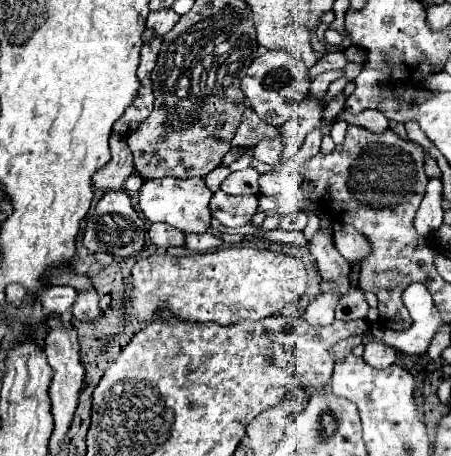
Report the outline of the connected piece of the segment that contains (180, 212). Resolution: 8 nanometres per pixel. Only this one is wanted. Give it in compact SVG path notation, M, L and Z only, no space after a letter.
M159 178L159 180L145 180L139 190L139 208L147 216L149 222L165 222L181 232L195 232L203 234L209 230L211 224L211 190L205 186L203 178Z

